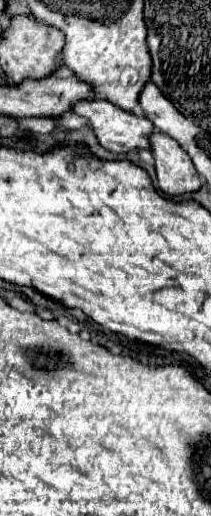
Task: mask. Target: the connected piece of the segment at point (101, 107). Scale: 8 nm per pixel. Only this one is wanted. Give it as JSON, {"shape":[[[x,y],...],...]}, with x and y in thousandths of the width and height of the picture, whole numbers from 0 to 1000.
{"shape":[[[398,192],[398,196],[360,196],[341,203],[341,215],[370,219],[379,227],[398,227],[427,242],[427,250],[445,254],[455,269],[474,273],[474,281],[512,293],[540,297],[607,297],[616,289],[701,289],[701,266],[730,254],[730,242],[692,231],[692,227],[654,227],[635,219],[597,219],[540,203],[521,203],[502,192]]]}

